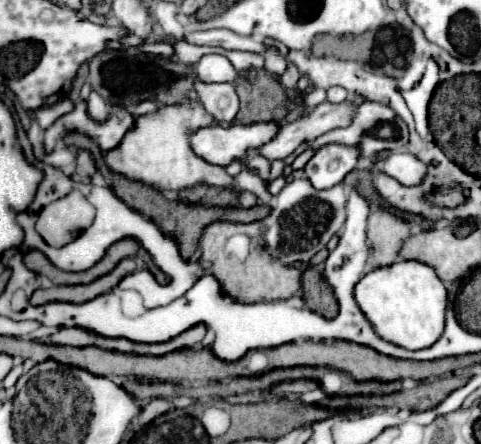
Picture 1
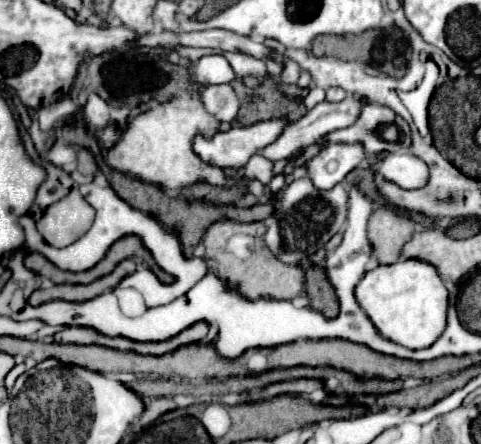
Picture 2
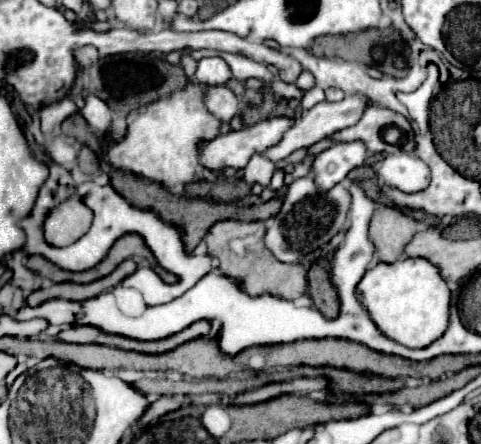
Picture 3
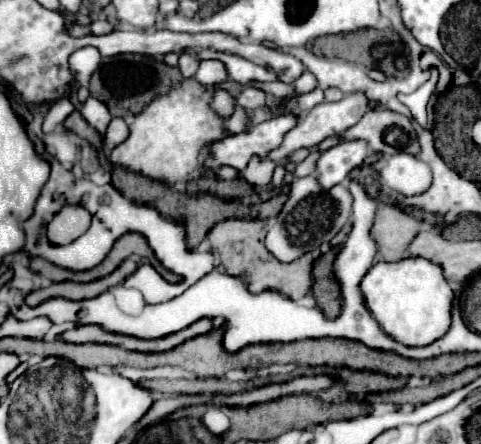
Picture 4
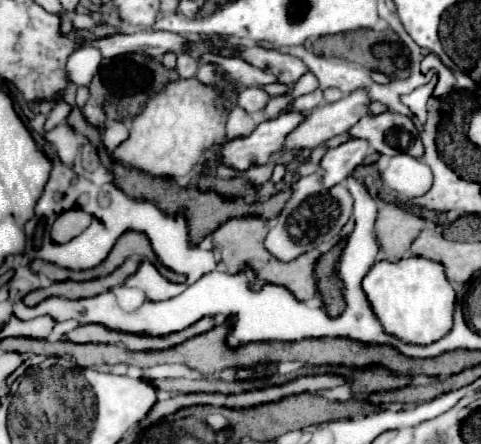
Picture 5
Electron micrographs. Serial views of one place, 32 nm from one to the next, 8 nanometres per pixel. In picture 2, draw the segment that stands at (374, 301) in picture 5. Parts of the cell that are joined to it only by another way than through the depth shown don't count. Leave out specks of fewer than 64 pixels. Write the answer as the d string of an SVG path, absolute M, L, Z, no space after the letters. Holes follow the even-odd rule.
M398 260L390 266L376 266L358 282L356 300L384 338L412 350L432 346L446 328L448 290L436 268L424 260Z

